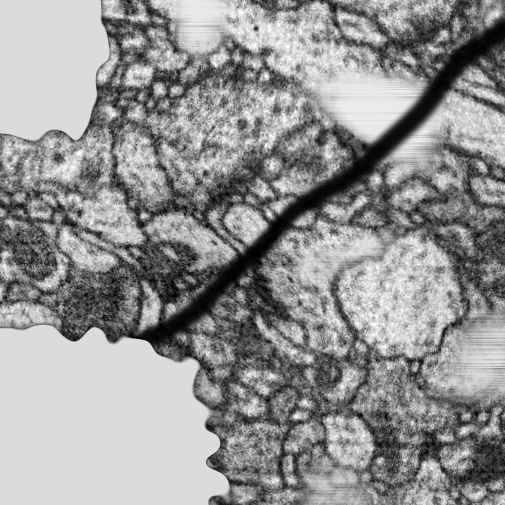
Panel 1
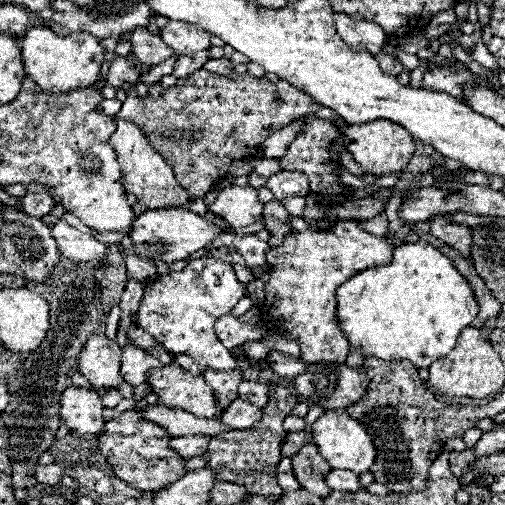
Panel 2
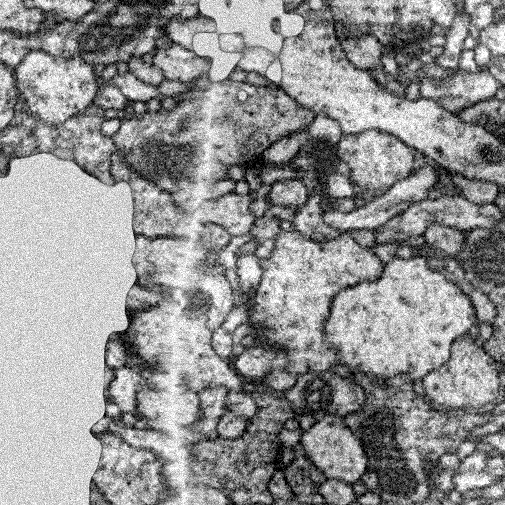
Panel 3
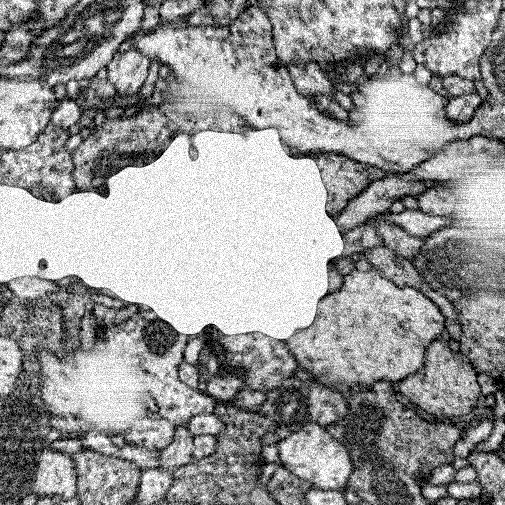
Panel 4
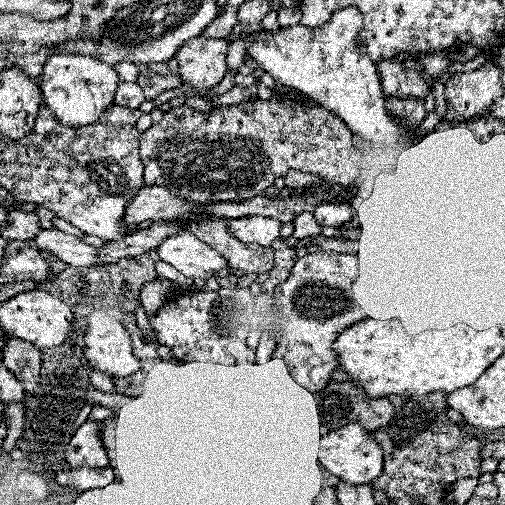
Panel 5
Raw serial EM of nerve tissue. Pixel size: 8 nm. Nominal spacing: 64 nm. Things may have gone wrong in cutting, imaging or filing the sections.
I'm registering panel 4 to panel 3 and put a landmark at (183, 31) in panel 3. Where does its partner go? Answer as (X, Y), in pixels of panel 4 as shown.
(135, 35)

